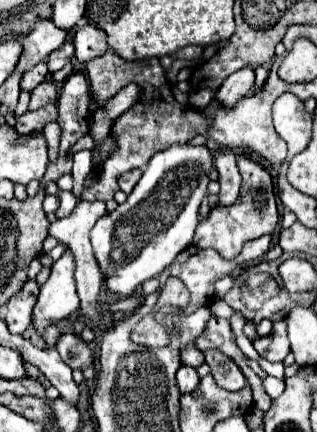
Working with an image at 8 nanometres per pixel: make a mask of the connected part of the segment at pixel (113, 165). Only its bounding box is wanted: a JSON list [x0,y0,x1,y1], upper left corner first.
[86,50,208,182]

